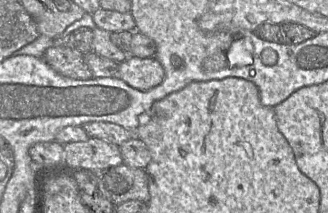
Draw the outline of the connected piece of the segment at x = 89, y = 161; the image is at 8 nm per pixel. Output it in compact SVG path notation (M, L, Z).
M98 138L64 145L64 166L74 170L102 170L123 164L118 145Z

